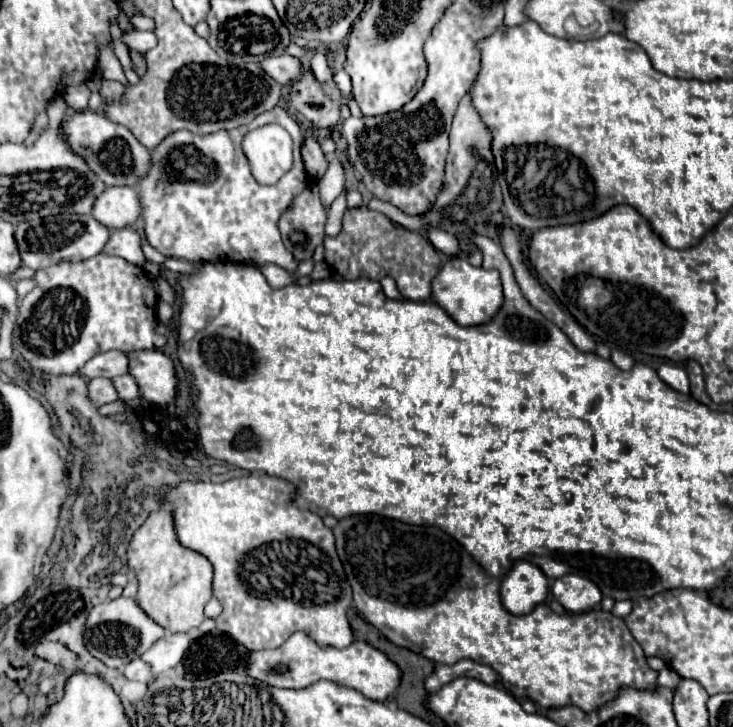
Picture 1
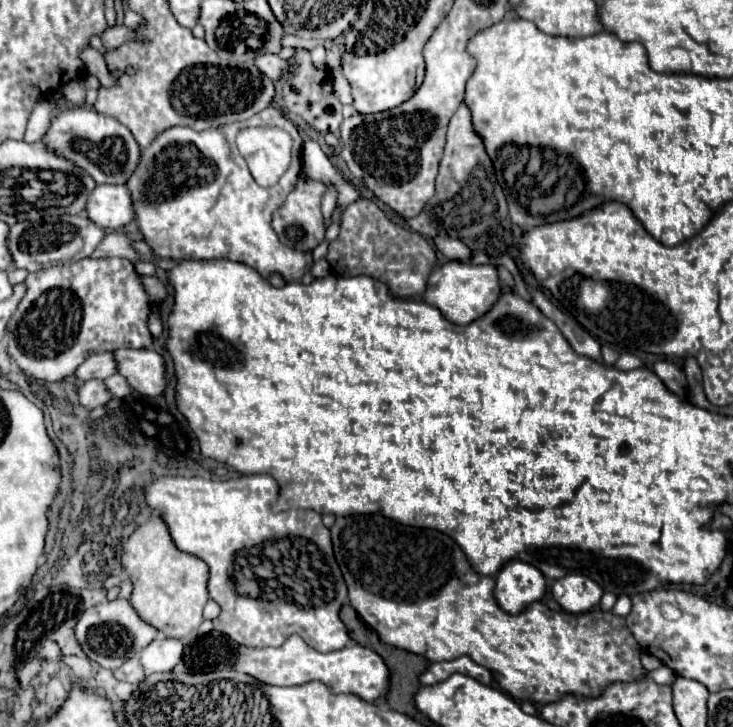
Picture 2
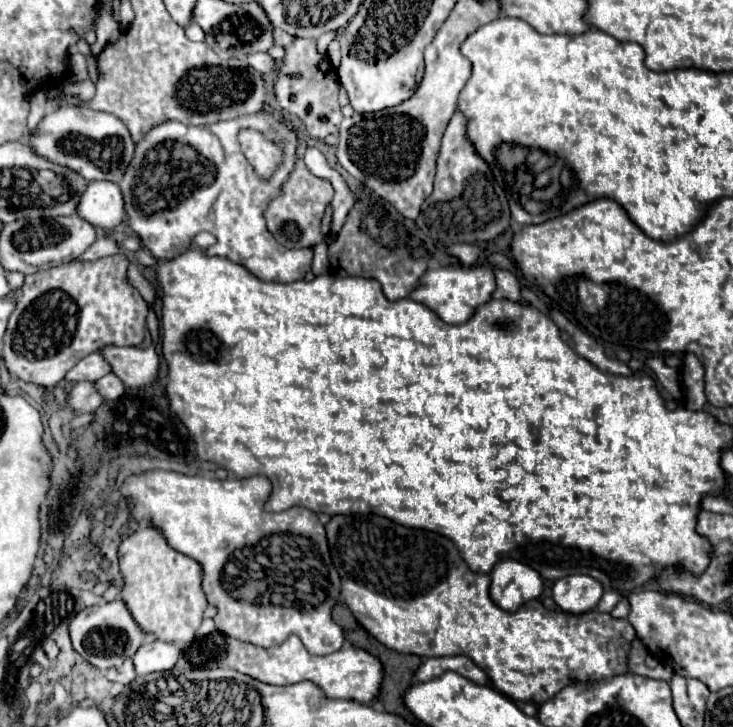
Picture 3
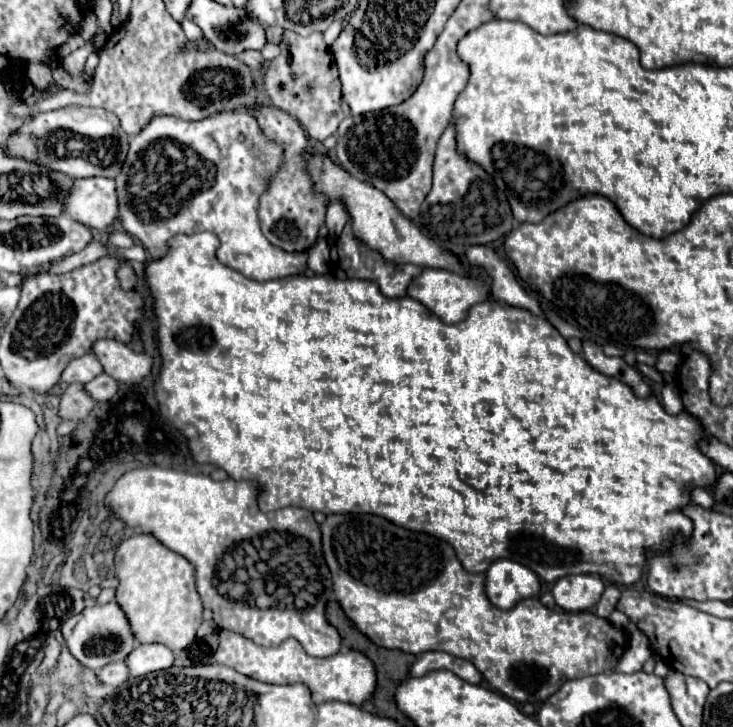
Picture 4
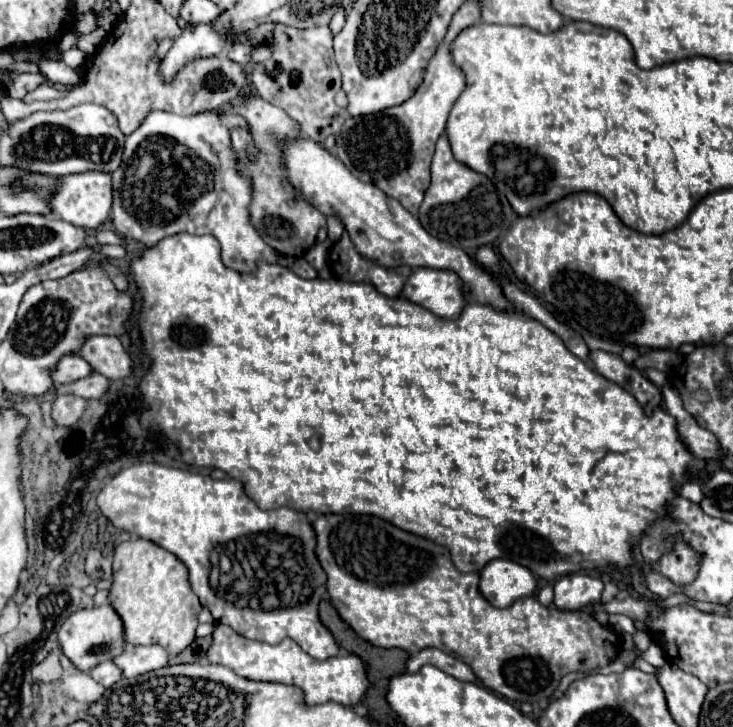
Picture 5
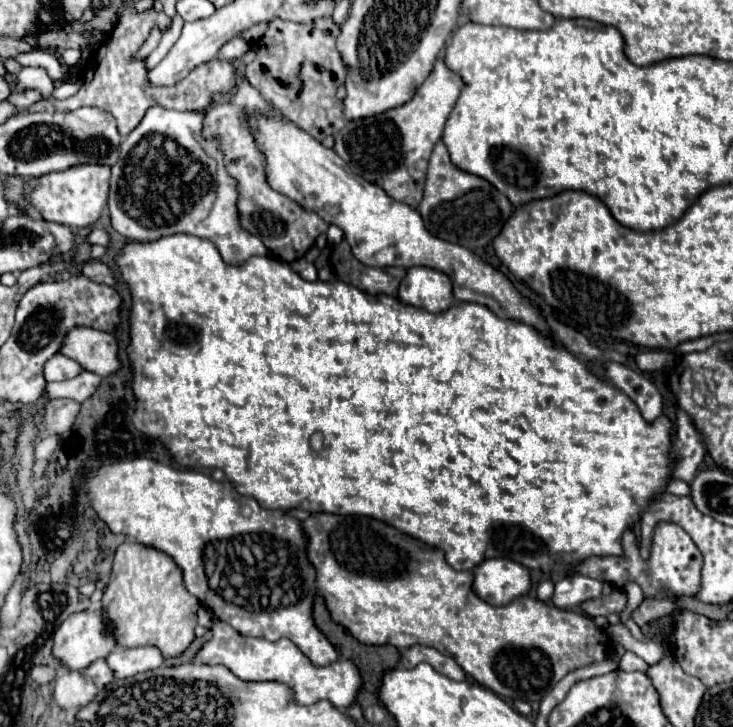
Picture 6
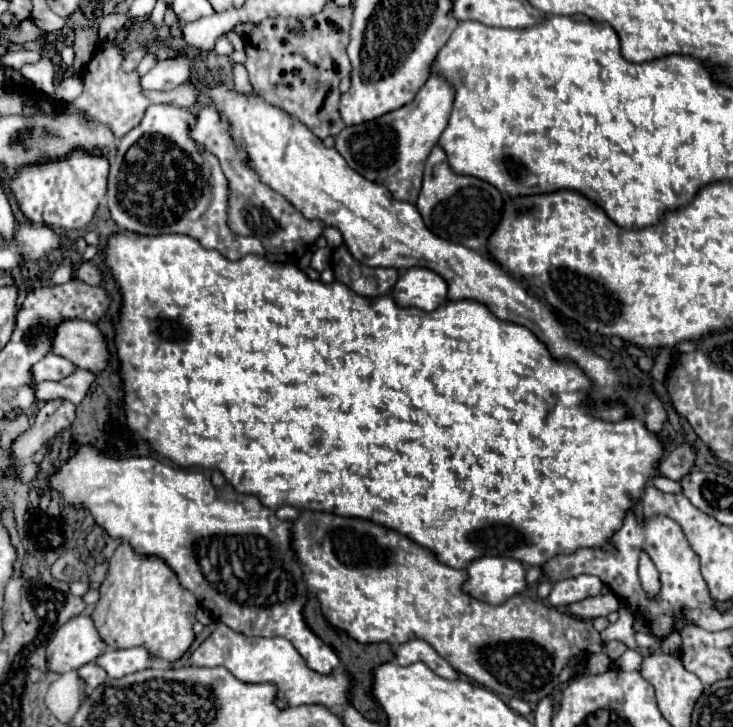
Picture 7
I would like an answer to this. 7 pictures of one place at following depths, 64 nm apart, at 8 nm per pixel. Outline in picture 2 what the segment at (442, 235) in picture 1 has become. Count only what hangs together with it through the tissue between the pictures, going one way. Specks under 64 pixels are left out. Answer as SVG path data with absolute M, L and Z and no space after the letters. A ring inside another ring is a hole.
M436 236L434 242L436 242L438 250L440 250L448 260L462 260L462 262L466 262L466 260L472 258L472 250L470 250L464 242L460 242L460 240Z

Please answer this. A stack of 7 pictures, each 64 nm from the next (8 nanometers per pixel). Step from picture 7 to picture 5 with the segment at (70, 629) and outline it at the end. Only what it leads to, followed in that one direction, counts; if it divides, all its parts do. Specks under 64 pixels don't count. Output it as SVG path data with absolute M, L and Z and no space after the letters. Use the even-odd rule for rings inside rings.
M102 604L90 610L80 610L68 616L68 620L58 628L58 644L62 654L78 668L90 670L104 660L112 660L122 654L124 638L122 638L122 622L110 604Z

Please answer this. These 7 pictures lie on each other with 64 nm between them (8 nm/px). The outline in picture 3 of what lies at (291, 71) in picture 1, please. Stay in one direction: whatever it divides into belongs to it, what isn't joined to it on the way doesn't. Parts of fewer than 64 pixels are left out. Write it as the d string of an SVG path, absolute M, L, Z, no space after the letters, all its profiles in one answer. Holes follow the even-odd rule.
M256 52L256 54L248 56L246 60L248 60L248 64L250 64L252 68L256 68L260 74L270 74L270 72L274 70L274 60L272 60L268 54Z

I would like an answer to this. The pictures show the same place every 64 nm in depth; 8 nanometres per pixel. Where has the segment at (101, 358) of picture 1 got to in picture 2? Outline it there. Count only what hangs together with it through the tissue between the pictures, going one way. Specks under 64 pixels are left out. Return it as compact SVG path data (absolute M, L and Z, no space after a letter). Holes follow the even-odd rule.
M102 352L102 354L92 354L88 356L74 372L74 378L78 378L80 382L92 380L92 378L108 378L116 374L116 362L112 358L112 352Z

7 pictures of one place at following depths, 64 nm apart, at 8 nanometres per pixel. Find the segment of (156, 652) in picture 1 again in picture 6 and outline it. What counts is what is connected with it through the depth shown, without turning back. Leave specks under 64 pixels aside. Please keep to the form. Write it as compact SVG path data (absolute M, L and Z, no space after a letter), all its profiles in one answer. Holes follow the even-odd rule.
M140 646L140 648L114 648L108 654L106 662L112 668L114 678L128 678L158 668L164 662L164 658L158 648Z

